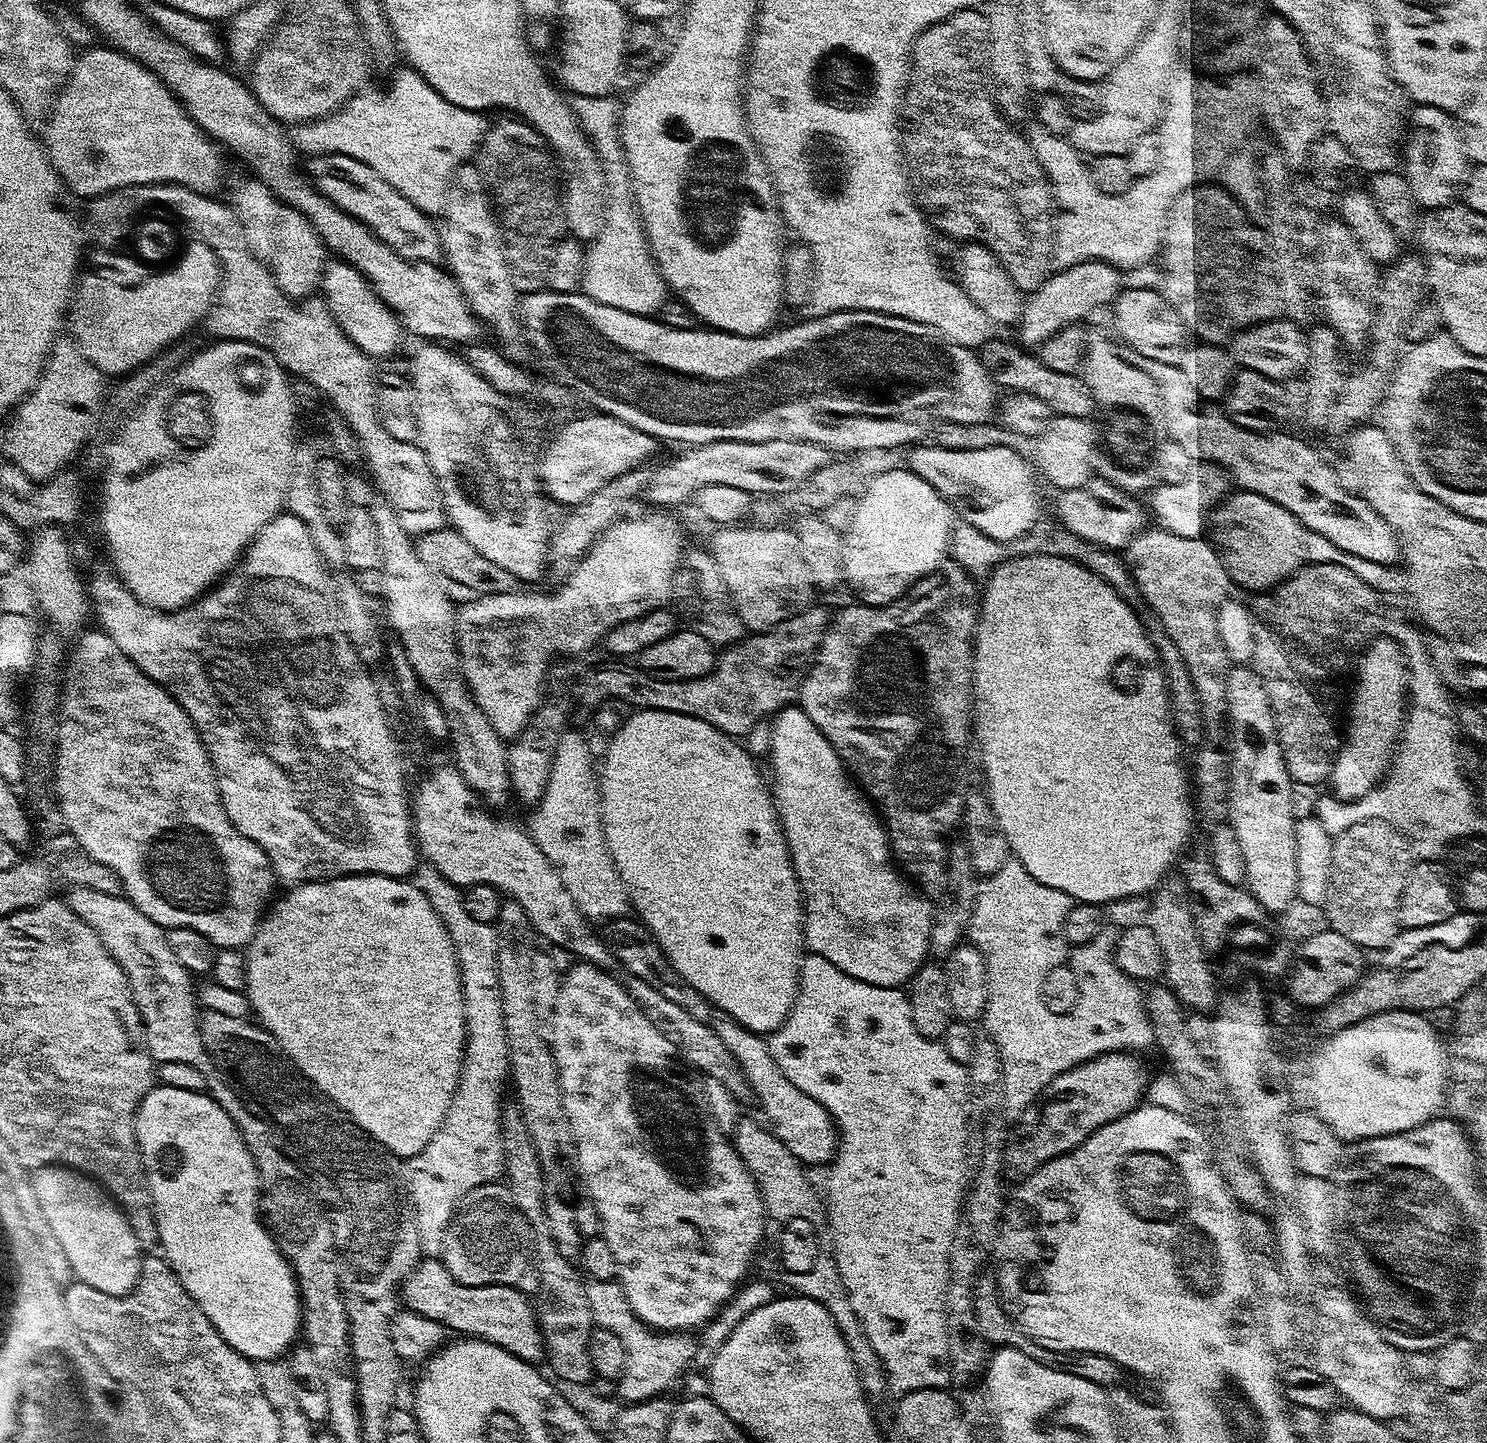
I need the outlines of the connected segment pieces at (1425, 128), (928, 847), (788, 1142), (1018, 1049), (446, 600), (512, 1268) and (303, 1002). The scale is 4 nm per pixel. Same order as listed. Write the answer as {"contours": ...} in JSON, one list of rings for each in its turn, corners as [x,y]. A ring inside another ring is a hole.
{"contours":[[[[1419,105],[1411,113],[1410,127],[1402,144],[1402,173],[1415,203],[1424,210],[1444,208],[1453,203],[1461,191],[1469,167],[1464,133],[1457,117],[1443,108]]],[[[937,570],[929,576],[913,584],[904,595],[891,604],[883,606],[869,606],[863,602],[855,602],[849,608],[831,617],[825,637],[814,653],[812,669],[808,677],[799,681],[799,707],[818,726],[818,730],[831,742],[834,750],[844,761],[849,773],[858,781],[859,787],[866,790],[871,803],[878,809],[883,817],[887,812],[894,812],[892,816],[906,816],[910,824],[906,828],[898,828],[898,842],[890,842],[890,852],[901,865],[908,864],[907,875],[916,876],[915,887],[928,898],[943,896],[948,885],[948,850],[953,839],[952,831],[956,824],[961,823],[966,807],[966,783],[964,784],[964,751],[968,748],[970,740],[970,725],[974,720],[974,689],[972,686],[972,662],[974,659],[974,637],[978,623],[978,588],[975,581],[967,572],[944,572]]],[[[748,1038],[738,1048],[738,1063],[746,1082],[750,1086],[754,1100],[760,1103],[759,1115],[766,1121],[767,1127],[776,1135],[778,1142],[794,1154],[794,1158],[805,1166],[811,1164],[827,1165],[836,1155],[838,1129],[832,1116],[810,1094],[798,1090],[786,1074],[782,1074],[782,1066],[772,1056],[772,1045],[764,1038]]],[[[1015,858],[1008,859],[1008,861],[1006,861],[1003,864],[1003,866],[999,870],[997,870],[997,872],[995,872],[995,874],[987,877],[987,879],[985,879],[983,881],[983,883],[981,883],[979,885],[978,891],[976,894],[976,905],[974,906],[974,910],[972,911],[972,921],[970,921],[970,923],[968,923],[968,930],[967,930],[966,936],[967,936],[967,939],[969,941],[971,941],[971,943],[975,944],[978,951],[980,951],[980,953],[982,953],[982,955],[984,956],[984,961],[986,962],[986,966],[988,967],[987,1006],[986,1006],[986,1010],[984,1011],[982,1020],[983,1020],[983,1023],[985,1023],[985,1022],[988,1023],[988,1029],[986,1029],[986,1035],[990,1039],[992,1039],[994,1041],[994,1043],[997,1044],[998,1052],[999,1052],[1000,1058],[1002,1060],[1002,1070],[1004,1071],[1004,1104],[1005,1104],[1005,1109],[1009,1113],[1013,1112],[1013,1114],[1019,1114],[1019,1113],[1023,1112],[1024,1109],[1030,1107],[1033,1100],[1035,1100],[1036,1097],[1040,1095],[1041,1090],[1043,1088],[1045,1088],[1045,1086],[1048,1085],[1049,1082],[1054,1079],[1054,1077],[1056,1077],[1058,1074],[1062,1074],[1063,1072],[1065,1072],[1067,1070],[1067,1068],[1072,1068],[1075,1064],[1083,1064],[1084,1062],[1092,1059],[1095,1056],[1101,1056],[1102,1053],[1118,1052],[1118,1051],[1143,1052],[1142,1050],[1144,1050],[1148,1047],[1151,1049],[1155,1045],[1155,1036],[1153,1034],[1153,1026],[1149,1020],[1148,1012],[1144,1008],[1145,993],[1143,991],[1140,992],[1141,985],[1139,983],[1137,983],[1137,981],[1131,980],[1129,978],[1129,976],[1126,975],[1123,972],[1123,970],[1121,970],[1120,967],[1118,966],[1118,962],[1116,961],[1116,954],[1114,951],[1114,940],[1113,940],[1113,937],[1111,935],[1108,937],[1108,934],[1101,934],[1101,935],[1096,936],[1090,942],[1086,942],[1085,944],[1077,944],[1077,945],[1075,945],[1075,947],[1073,947],[1071,949],[1072,957],[1070,957],[1070,958],[1067,957],[1067,960],[1066,960],[1066,957],[1064,957],[1064,948],[1066,949],[1066,941],[1064,939],[1064,919],[1066,918],[1066,914],[1069,912],[1069,910],[1072,909],[1073,903],[1074,903],[1074,901],[1073,901],[1072,897],[1066,895],[1065,892],[1063,892],[1062,890],[1058,890],[1057,888],[1051,888],[1050,886],[1046,886],[1042,882],[1038,882],[1037,880],[1035,880],[1033,878],[1033,876],[1031,876],[1031,874],[1027,870],[1025,870],[1024,867],[1021,866],[1019,860],[1017,860]],[[1065,960],[1066,960],[1068,967],[1071,968],[1073,974],[1075,975],[1075,977],[1078,980],[1078,994],[1079,994],[1079,996],[1077,998],[1077,1003],[1074,1004],[1072,1010],[1070,1010],[1068,1013],[1064,1013],[1064,1014],[1055,1014],[1051,1010],[1048,1010],[1046,1008],[1046,1004],[1043,1001],[1043,996],[1042,996],[1043,982],[1046,979],[1046,974],[1050,974],[1050,970],[1054,970],[1055,968],[1057,968],[1057,966],[1059,966],[1059,964],[1065,963]]],[[[380,498],[373,503],[371,509],[374,518],[374,530],[378,530],[378,550],[380,551],[380,588],[384,591],[384,608],[388,611],[388,620],[396,631],[395,639],[405,648],[406,658],[413,668],[415,679],[426,691],[436,699],[440,708],[446,714],[450,722],[450,734],[448,740],[452,744],[452,756],[454,767],[462,774],[462,778],[469,788],[489,809],[500,810],[508,798],[513,795],[511,778],[508,777],[508,748],[505,737],[499,736],[490,726],[490,722],[482,710],[476,704],[472,691],[468,689],[468,683],[460,673],[460,648],[456,645],[456,614],[457,605],[446,594],[440,577],[422,562],[422,558],[416,549],[416,540],[406,530],[402,530],[402,522],[398,522],[398,514],[388,505],[388,501]]],[[[500,1182],[474,1186],[460,1199],[440,1243],[439,1259],[455,1280],[466,1286],[505,1284],[528,1294],[535,1287],[532,1231]]],[[[333,876],[331,880],[297,884],[285,892],[288,893],[276,905],[273,903],[267,909],[246,948],[246,995],[251,1011],[276,1039],[281,1052],[295,1065],[300,1075],[306,1077],[320,1095],[327,1096],[347,1119],[353,1120],[381,1148],[393,1152],[398,1158],[417,1156],[426,1146],[426,1142],[434,1138],[442,1118],[446,1118],[446,1110],[452,1101],[464,1061],[464,995],[460,989],[460,968],[456,965],[456,951],[452,948],[452,940],[444,929],[444,923],[434,906],[426,902],[426,894],[422,894],[422,890],[418,890],[415,883],[395,876]]]]}

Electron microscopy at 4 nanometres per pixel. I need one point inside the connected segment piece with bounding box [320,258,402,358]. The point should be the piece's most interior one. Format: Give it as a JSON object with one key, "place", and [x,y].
{"place":[364,316]}

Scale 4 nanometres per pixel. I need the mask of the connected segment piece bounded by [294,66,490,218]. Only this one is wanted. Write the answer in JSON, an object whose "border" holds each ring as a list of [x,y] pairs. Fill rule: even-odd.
{"border":[[[410,66],[397,74],[389,86],[388,92],[368,92],[361,90],[343,105],[339,110],[319,119],[310,120],[295,129],[294,144],[301,153],[308,152],[312,156],[333,156],[342,154],[350,158],[358,158],[366,162],[386,182],[390,182],[418,210],[422,210],[433,218],[443,213],[448,201],[448,188],[452,185],[452,178],[457,168],[469,159],[468,156],[479,149],[484,135],[490,127],[489,117],[482,112],[466,110],[462,106],[454,106],[438,90],[434,90],[422,77]]]}

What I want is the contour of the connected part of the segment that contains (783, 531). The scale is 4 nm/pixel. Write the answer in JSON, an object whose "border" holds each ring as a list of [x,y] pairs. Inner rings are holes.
{"border":[[[728,526],[710,548],[712,557],[722,570],[722,578],[728,591],[732,593],[732,601],[736,603],[736,611],[740,613],[745,629],[749,633],[769,632],[784,619],[798,615],[813,603],[814,585],[810,578],[810,570],[806,570],[806,562],[802,562],[802,550],[798,546],[795,531],[788,526],[759,526],[760,528],[744,528],[745,526]]]}

